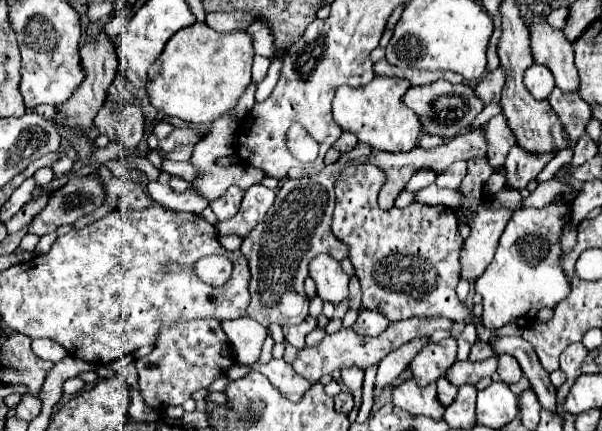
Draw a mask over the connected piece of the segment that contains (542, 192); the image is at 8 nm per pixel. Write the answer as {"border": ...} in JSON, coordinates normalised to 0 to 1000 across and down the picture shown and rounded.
{"border":[[[914,415],[907,425],[897,425],[890,434],[890,443],[884,443],[877,462],[870,462],[870,480],[904,480],[904,476],[914,476],[920,466],[920,457],[940,452],[947,443],[950,443],[947,429],[937,429],[937,425],[924,420],[924,415]]]}

